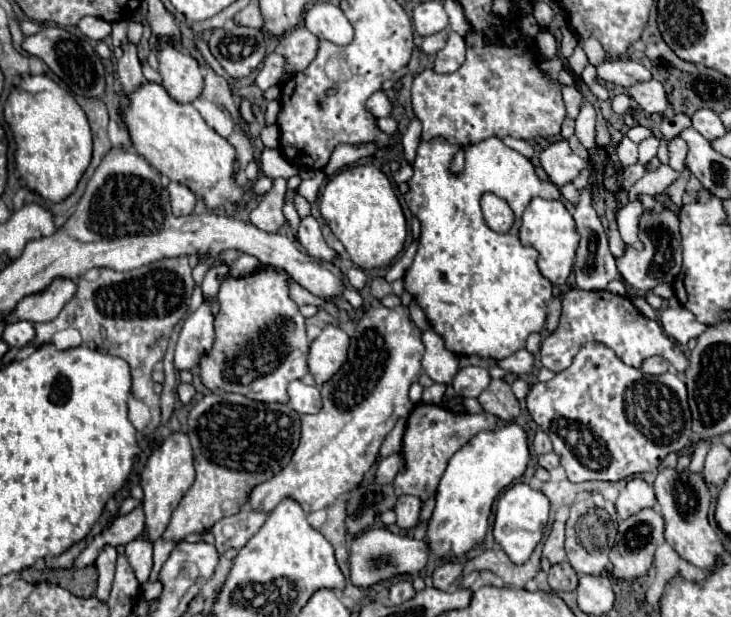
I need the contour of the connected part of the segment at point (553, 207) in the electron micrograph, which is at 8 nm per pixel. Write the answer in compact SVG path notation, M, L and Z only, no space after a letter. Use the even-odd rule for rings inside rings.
M533 198L529 202L529 206L523 212L523 222L521 222L521 244L531 244L537 252L539 252L539 270L541 274L557 284L563 286L571 274L573 268L573 260L575 260L575 250L579 246L579 238L577 238L577 228L573 222L573 216L569 214L569 210L563 206L561 200L543 200L543 198Z

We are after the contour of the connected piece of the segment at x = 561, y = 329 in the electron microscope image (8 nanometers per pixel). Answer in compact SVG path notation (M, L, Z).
M569 290L563 296L563 310L559 326L553 334L549 334L541 344L541 362L545 368L553 372L565 370L573 356L579 352L579 348L585 342L603 342L607 344L625 364L629 366L641 366L641 362L649 356L661 356L665 358L679 374L683 374L689 368L687 356L677 348L675 342L671 342L665 334L659 322L645 318L629 298L617 296L611 292L585 292L585 290Z

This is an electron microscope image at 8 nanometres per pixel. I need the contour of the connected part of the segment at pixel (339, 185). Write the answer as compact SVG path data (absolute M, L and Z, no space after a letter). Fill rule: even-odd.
M359 164L337 172L321 194L321 216L341 240L353 264L363 270L387 266L403 250L407 222L389 178L373 164Z

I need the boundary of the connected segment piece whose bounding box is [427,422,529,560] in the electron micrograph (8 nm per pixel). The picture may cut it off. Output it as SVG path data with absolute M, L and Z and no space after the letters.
M511 422L493 432L481 432L473 436L461 450L457 450L451 456L437 486L435 508L427 524L429 550L441 560L451 560L463 556L475 544L481 544L487 532L493 500L501 490L523 476L527 460L527 434L517 422Z

